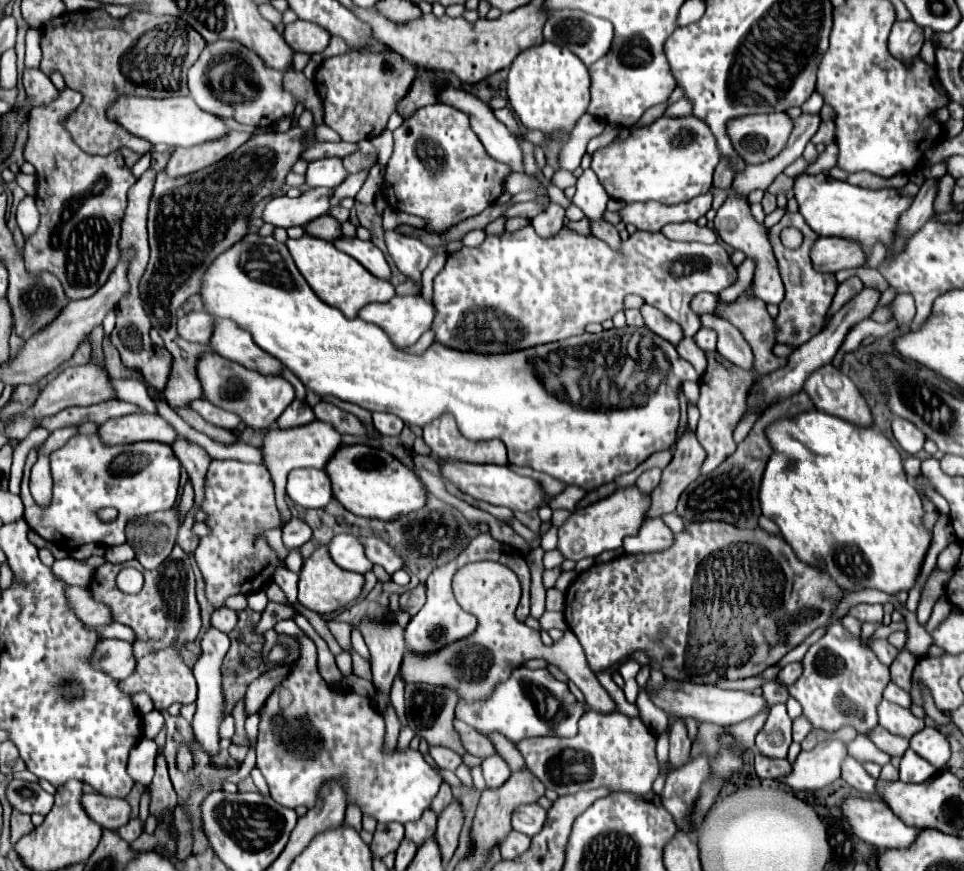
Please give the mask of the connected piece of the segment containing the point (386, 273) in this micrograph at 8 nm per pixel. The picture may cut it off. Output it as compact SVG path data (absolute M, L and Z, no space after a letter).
M340 237L334 239L332 245L342 251L348 253L350 257L354 257L358 263L362 263L372 275L380 277L380 279L390 279L390 267L382 255L382 251L372 243L372 241L362 241L358 237Z

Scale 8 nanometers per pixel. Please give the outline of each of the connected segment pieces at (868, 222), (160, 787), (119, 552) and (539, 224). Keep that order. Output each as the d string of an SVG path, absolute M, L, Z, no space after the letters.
M824 173L798 175L794 179L794 197L798 201L798 211L820 237L844 237L860 241L866 253L870 253L878 241L882 241L888 249L892 247L896 221L900 213L912 203L912 197L898 197L896 189L892 187L872 191L832 179Z
M164 755L156 757L156 773L154 773L154 781L150 783L150 797L152 797L150 813L154 813L158 819L166 807L170 809L176 807L176 793L168 777Z
M124 543L124 545L116 545L116 547L108 547L106 549L106 553L104 553L104 559L108 561L108 563L126 563L126 561L130 561L134 557L134 549L128 545L128 543Z
M550 203L544 213L536 215L532 219L532 227L542 237L556 235L558 229L562 229L562 225L564 225L564 209L560 205L556 205L556 203Z

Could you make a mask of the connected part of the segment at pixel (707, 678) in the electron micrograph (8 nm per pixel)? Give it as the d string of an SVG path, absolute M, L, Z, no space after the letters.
M702 521L702 523L688 525L684 529L684 533L674 535L674 545L670 549L666 549L664 553L620 555L608 563L596 563L588 571L580 573L576 577L576 581L566 591L566 621L568 621L568 627L572 629L572 633L578 637L592 671L606 669L634 651L644 651L650 655L652 669L662 671L666 677L674 677L674 679L690 681L690 683L716 685L720 679L728 679L728 681L746 679L746 677L762 673L770 665L776 665L788 651L798 647L812 631L824 627L832 619L832 611L836 609L836 605L840 601L840 593L842 593L840 587L824 571L804 565L782 537L774 537L760 527L738 529L734 525L724 525L720 521Z

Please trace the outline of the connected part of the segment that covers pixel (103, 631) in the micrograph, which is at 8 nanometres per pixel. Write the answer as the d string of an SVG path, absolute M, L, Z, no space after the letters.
M108 623L108 625L98 625L96 627L96 633L100 633L102 639L108 639L108 637L116 637L116 639L124 639L128 643L134 643L134 635L132 635L132 629L122 625L122 623Z

